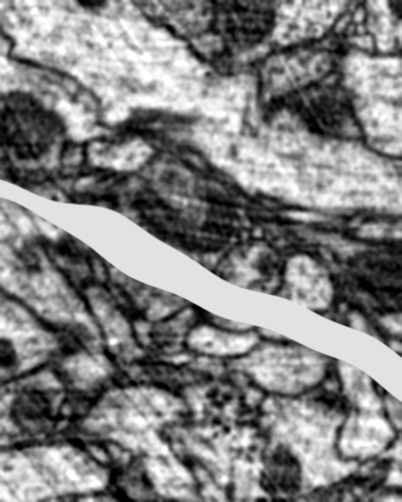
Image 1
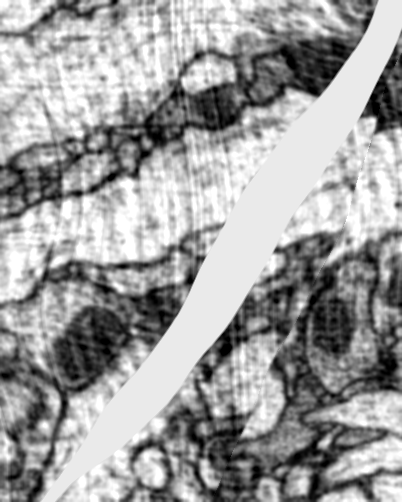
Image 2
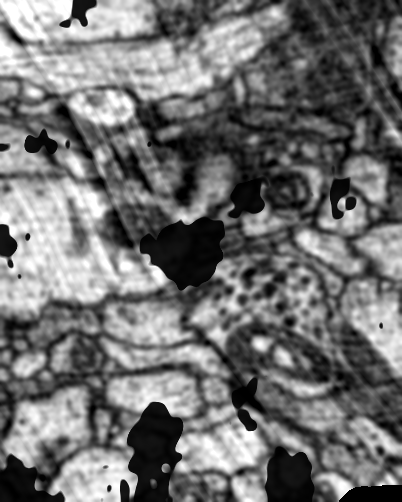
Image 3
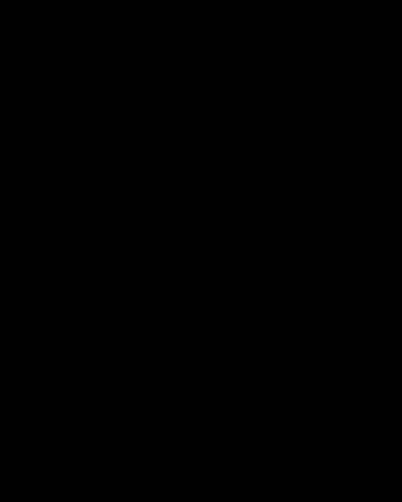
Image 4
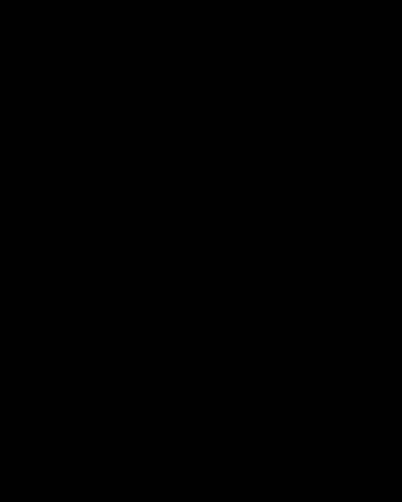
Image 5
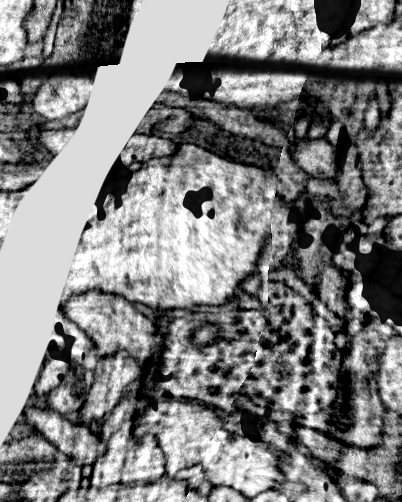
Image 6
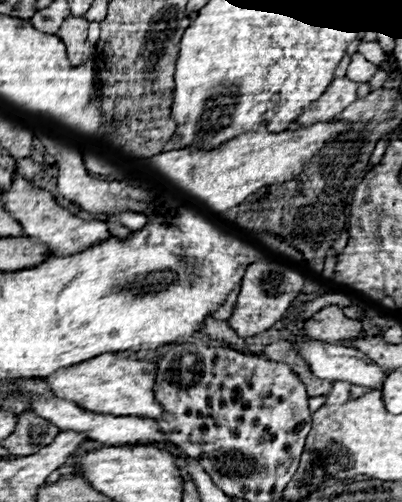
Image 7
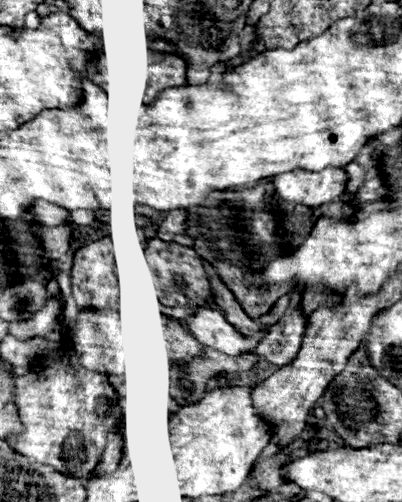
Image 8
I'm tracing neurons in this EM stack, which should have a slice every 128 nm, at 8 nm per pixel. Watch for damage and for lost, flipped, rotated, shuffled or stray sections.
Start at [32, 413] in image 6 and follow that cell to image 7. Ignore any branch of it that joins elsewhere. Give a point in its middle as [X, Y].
[70, 492]

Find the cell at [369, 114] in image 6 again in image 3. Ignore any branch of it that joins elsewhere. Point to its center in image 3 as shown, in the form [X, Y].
[370, 178]

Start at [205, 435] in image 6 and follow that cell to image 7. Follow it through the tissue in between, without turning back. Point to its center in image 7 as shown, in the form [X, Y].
[148, 479]

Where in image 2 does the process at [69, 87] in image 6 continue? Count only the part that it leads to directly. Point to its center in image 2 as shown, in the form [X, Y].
[205, 72]

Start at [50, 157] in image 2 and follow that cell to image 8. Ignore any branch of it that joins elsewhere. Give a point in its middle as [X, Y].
[49, 214]

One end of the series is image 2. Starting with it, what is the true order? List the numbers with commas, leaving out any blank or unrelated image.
2, 8, 1, 3, 7, 6

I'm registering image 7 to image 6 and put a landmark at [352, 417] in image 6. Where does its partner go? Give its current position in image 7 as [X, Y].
[304, 486]

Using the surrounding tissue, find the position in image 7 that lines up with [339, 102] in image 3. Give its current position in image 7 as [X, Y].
[313, 244]

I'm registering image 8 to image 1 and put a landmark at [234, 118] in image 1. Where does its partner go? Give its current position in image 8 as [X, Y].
[199, 134]

